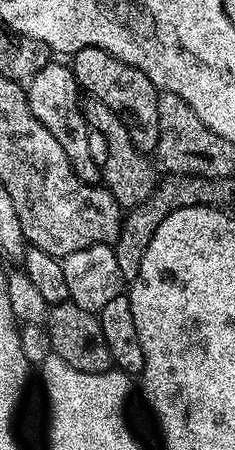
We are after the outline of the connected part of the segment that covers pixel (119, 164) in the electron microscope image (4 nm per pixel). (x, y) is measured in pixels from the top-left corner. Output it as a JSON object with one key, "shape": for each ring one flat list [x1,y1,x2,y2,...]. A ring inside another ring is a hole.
{"shape":[[85,96,82,108,89,130,94,134,92,153,100,164,100,180,104,188,110,191,110,195,114,195,121,210,127,211,138,207,156,190,157,166,155,164,152,166,148,162,151,161,149,154,141,153,138,147,134,147,122,119,113,109,106,107,106,103,102,103,96,97]]}

